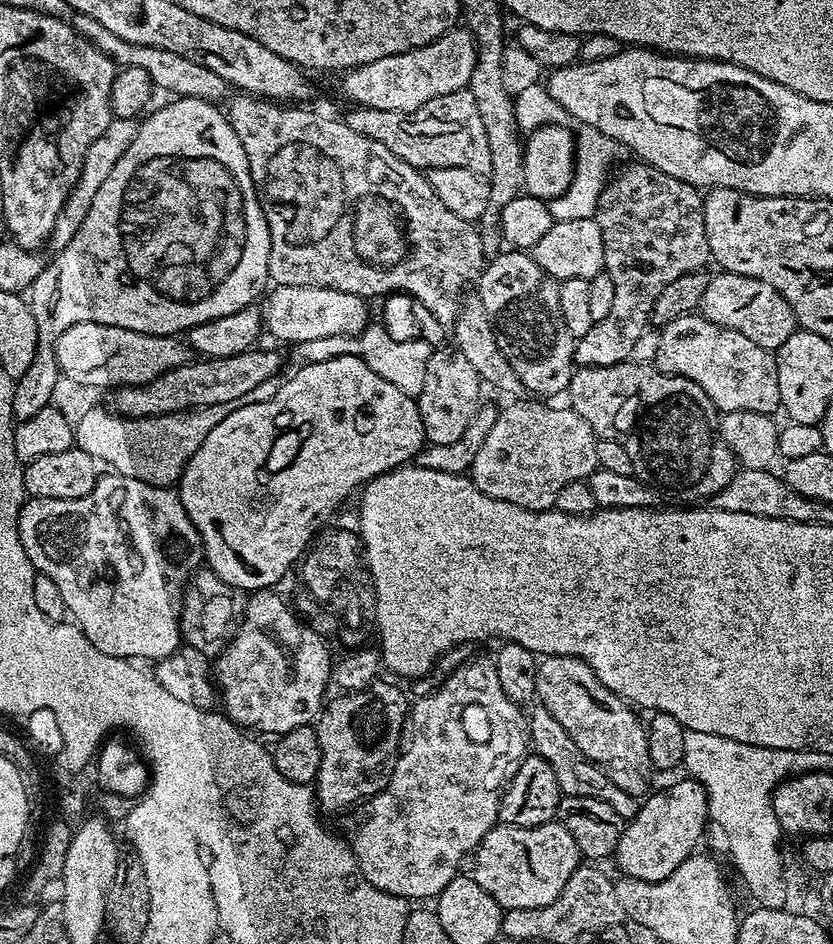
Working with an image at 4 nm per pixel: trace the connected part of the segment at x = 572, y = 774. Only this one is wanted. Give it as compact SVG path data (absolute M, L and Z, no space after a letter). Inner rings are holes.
M539 706L533 708L532 716L530 712L526 720L530 744L535 755L550 762L550 770L554 770L554 778L558 778L561 793L566 796L598 798L598 802L606 802L615 813L621 815L625 822L636 817L641 801L635 796L626 794L626 790L620 789L619 786L614 786L614 782L610 782L610 778L606 778L606 774L598 765L584 757L582 750L578 750L578 746L574 746L574 738L570 738L570 734L566 734L566 730L562 730L562 726L554 719L554 714L550 714L550 710Z

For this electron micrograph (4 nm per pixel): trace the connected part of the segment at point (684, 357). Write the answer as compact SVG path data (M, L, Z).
M699 314L674 318L674 322L663 325L659 331L654 367L667 376L690 378L690 382L702 386L721 413L750 410L772 414L780 408L775 355L758 346L758 342L750 342L746 334L718 326Z

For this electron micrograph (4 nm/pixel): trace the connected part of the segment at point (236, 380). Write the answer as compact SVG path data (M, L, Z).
M253 347L251 350L242 354L234 354L226 358L196 358L191 362L171 368L166 374L154 378L149 384L129 384L121 386L111 393L111 411L117 416L129 416L130 418L146 419L147 416L173 416L175 412L186 412L198 408L213 408L219 404L225 406L235 405L243 401L247 394L255 393L255 390L262 382L279 377L280 356L272 348Z

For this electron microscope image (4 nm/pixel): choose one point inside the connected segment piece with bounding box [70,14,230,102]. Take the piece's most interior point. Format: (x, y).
(175, 73)

